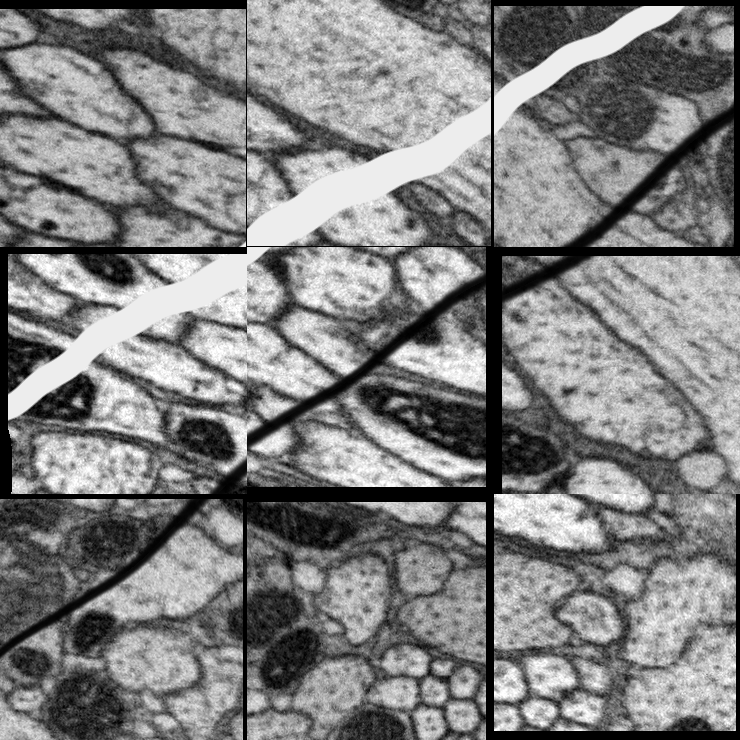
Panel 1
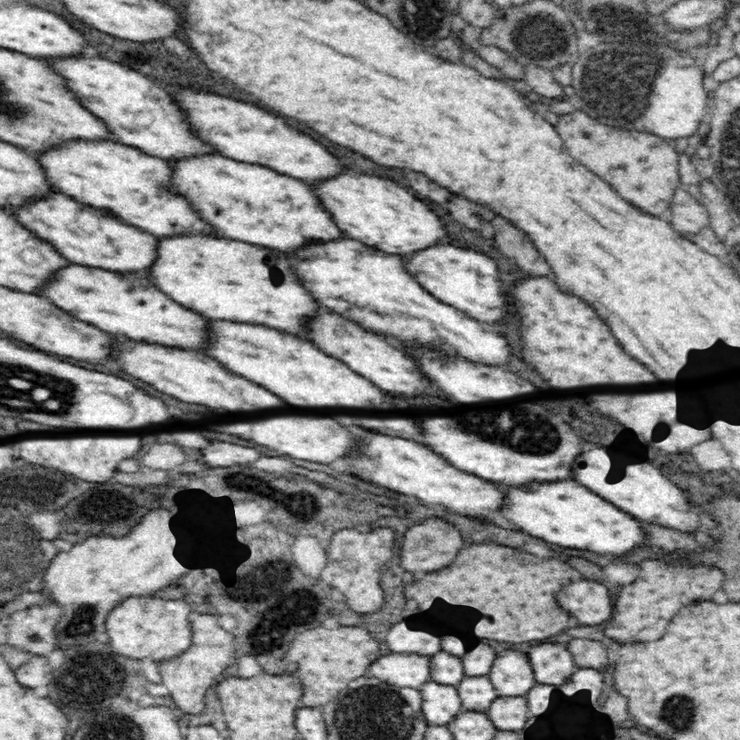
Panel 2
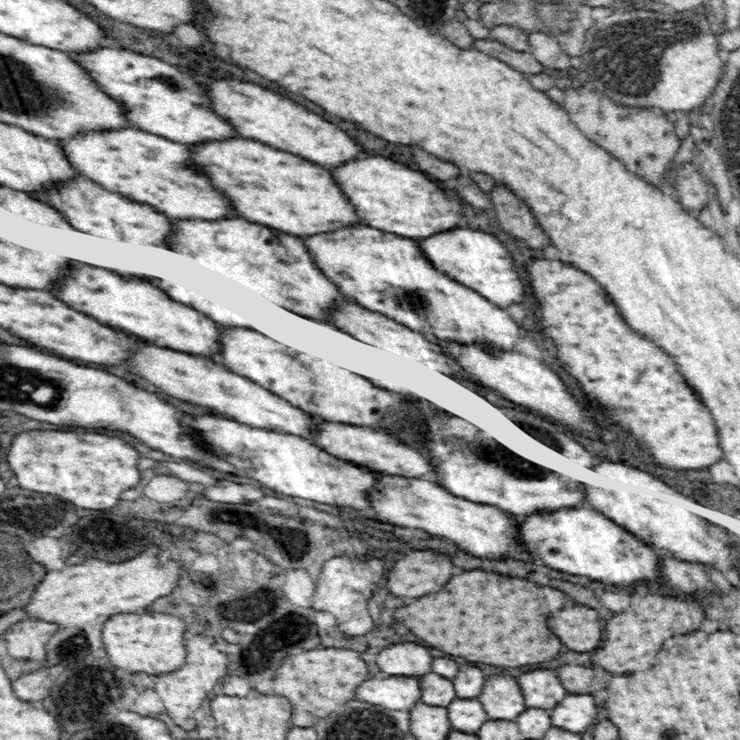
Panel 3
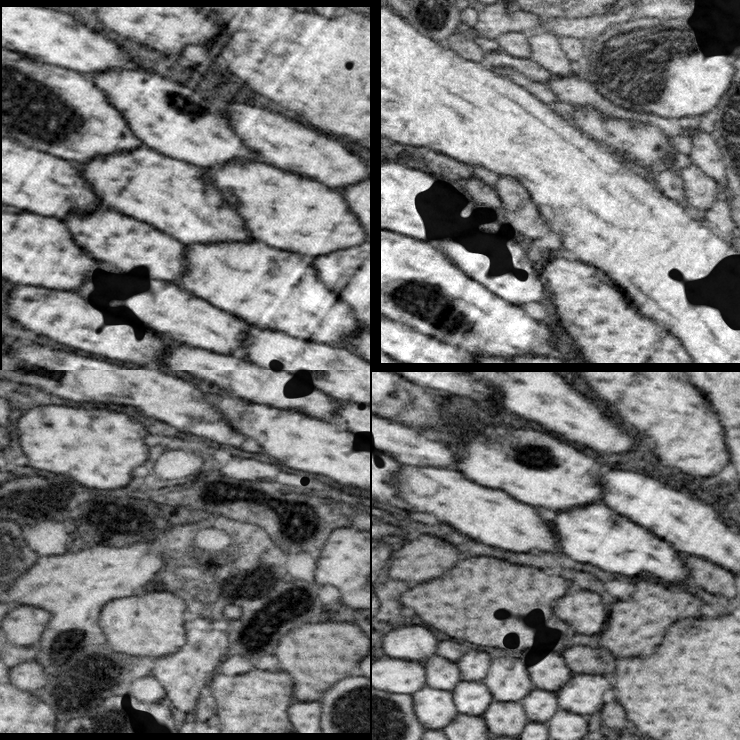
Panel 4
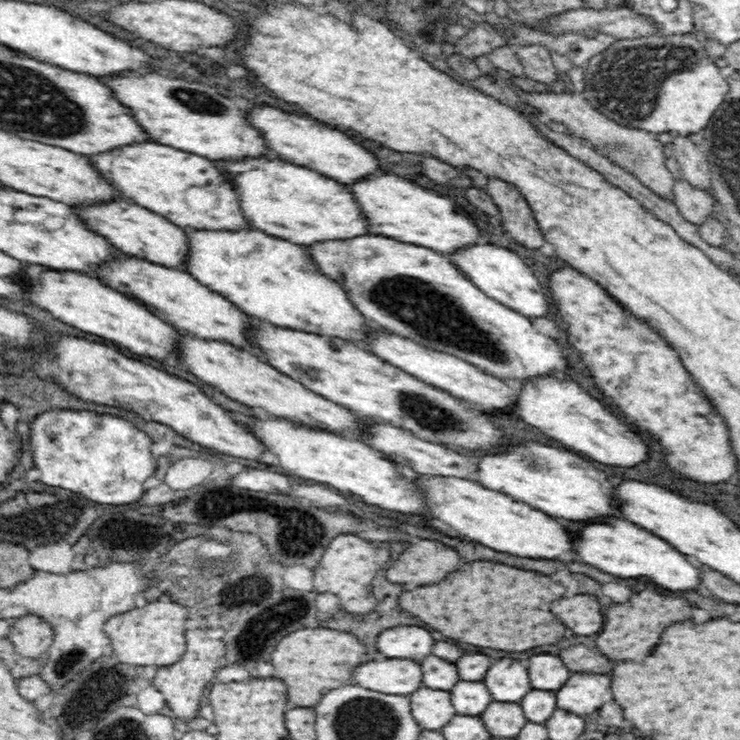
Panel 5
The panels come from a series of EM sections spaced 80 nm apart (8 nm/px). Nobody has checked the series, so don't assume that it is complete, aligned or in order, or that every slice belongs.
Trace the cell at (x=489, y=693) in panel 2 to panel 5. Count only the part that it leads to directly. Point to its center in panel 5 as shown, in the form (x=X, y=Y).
(x=472, y=699)

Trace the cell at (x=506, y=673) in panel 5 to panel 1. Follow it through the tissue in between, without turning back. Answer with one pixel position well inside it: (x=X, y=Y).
(x=503, y=681)

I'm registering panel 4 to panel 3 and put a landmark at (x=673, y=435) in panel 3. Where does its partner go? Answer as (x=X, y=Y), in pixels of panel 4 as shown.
(x=674, y=439)

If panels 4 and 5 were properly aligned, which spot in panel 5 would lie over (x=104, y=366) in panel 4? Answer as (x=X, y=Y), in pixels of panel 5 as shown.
(x=104, y=349)

